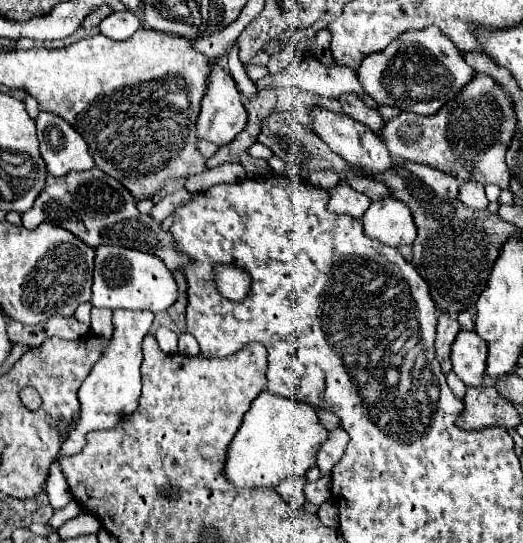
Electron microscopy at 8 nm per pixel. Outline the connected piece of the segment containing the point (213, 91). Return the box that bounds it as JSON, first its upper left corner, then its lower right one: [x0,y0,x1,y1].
[197,61,247,147]

